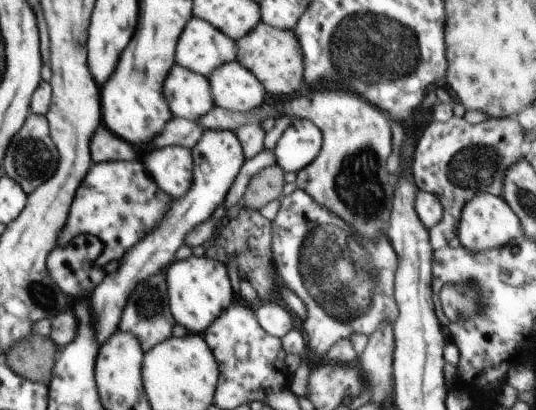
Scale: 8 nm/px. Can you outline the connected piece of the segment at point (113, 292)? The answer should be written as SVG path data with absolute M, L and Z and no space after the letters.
M205 129L200 141L191 150L194 158L194 169L192 185L183 198L173 199L166 218L159 223L157 228L152 229L149 236L141 239L134 247L127 251L121 260L119 260L119 269L115 273L107 273L106 278L98 284L90 294L90 304L92 305L92 326L94 335L99 344L107 343L112 338L112 334L118 330L120 320L122 319L125 305L129 296L137 288L137 285L157 273L164 272L165 269L176 260L175 253L179 250L187 232L195 228L197 224L213 216L215 210L223 205L224 198L227 196L231 185L238 177L239 171L245 162L242 144L239 142L235 132L228 130Z

